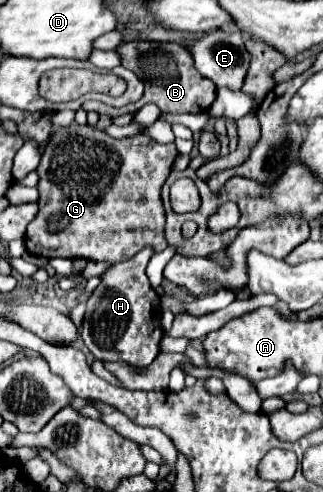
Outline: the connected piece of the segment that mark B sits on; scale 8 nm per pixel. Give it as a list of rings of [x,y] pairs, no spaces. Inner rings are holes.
[[[133,41],[117,47],[121,55],[121,65],[137,73],[137,77],[145,85],[145,93],[139,101],[139,107],[145,103],[155,103],[163,113],[203,113],[215,101],[215,85],[207,81],[193,65],[191,53],[177,43],[155,43],[155,41]],[[167,53],[175,67],[167,65],[163,59]]]

